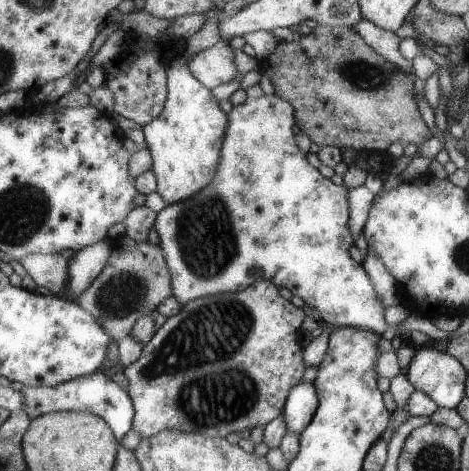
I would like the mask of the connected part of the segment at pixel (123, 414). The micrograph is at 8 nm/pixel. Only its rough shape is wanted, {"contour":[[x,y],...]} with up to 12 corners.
{"contour":[[107,371],[58,386],[24,386],[40,414],[86,411],[118,440],[130,430],[130,395]]}

